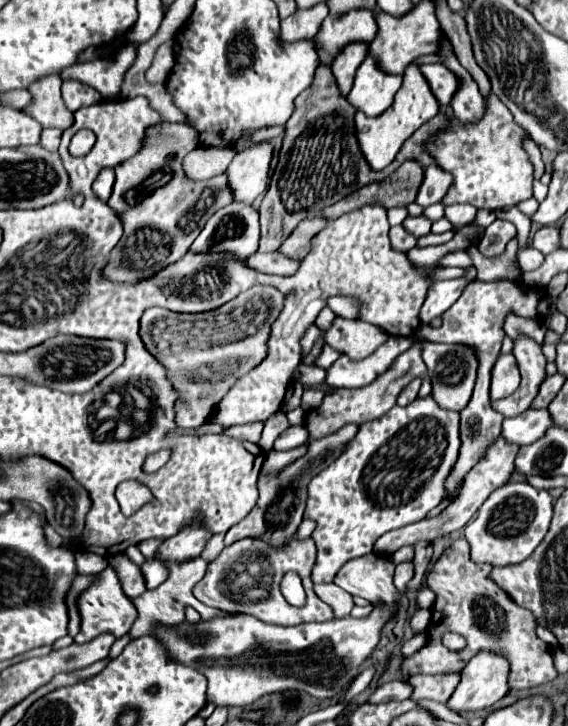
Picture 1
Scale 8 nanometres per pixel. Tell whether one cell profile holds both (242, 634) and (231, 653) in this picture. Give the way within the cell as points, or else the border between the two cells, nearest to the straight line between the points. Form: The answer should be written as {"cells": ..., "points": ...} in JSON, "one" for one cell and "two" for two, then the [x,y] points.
{"cells":"one","points":[[240,644]]}

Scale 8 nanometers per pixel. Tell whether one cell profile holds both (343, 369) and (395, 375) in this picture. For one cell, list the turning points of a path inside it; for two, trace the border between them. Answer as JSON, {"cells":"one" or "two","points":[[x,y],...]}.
{"cells":"two","points":[[336,388],[359,388],[370,385],[379,375],[382,375],[391,367],[401,353],[408,351],[416,340]]}

